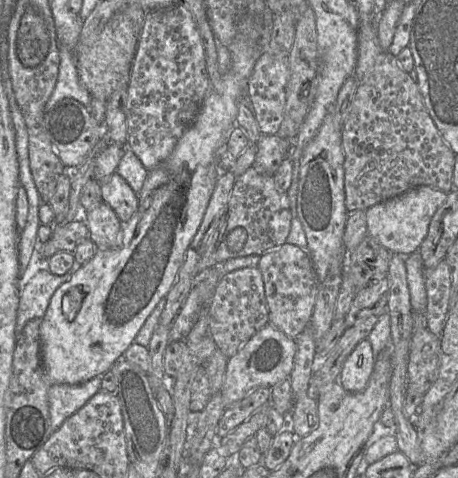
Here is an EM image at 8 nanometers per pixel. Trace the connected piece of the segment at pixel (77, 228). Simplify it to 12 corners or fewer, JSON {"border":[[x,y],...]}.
{"border":[[80,216],[54,227],[40,244],[48,260],[59,252],[74,252],[90,240]]}

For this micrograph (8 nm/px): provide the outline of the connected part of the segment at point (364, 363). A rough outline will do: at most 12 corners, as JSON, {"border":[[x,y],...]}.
{"border":[[368,338],[357,344],[339,375],[350,392],[364,390],[376,355]]}

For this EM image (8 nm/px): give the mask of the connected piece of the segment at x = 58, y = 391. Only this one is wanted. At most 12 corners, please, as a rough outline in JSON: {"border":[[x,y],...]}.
{"border":[[101,376],[48,390],[51,434],[100,390]]}

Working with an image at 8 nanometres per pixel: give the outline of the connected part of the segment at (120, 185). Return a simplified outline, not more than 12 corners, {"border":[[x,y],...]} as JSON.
{"border":[[116,172],[99,183],[102,201],[122,223],[138,208],[137,193]]}

